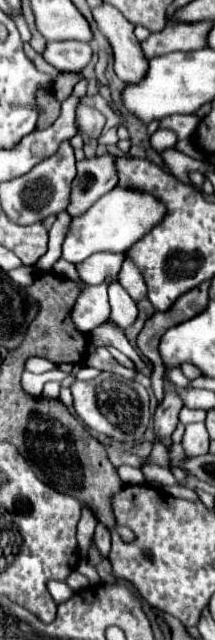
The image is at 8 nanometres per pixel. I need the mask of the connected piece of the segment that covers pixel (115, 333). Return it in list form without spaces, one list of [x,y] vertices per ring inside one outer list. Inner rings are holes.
[[[113,319],[93,331],[91,343],[95,343],[95,347],[115,347],[115,349],[123,351],[129,359],[133,359],[133,361],[137,363],[137,369],[139,369],[139,371],[143,371],[145,375],[151,373],[151,369],[147,369],[147,367],[143,365],[143,361],[139,359],[139,353],[137,353],[137,351],[131,347],[131,343],[127,341],[123,329],[121,329]]]

